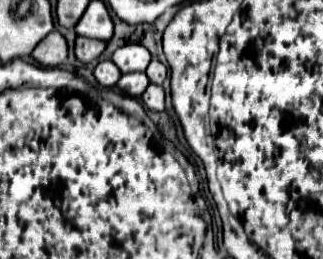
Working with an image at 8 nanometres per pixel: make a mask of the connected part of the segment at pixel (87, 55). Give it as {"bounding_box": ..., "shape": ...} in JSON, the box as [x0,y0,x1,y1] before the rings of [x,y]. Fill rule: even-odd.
{"bounding_box":[74,36,106,64],"shape":[[[78,36],[78,38],[76,38],[76,48],[74,48],[74,52],[76,52],[76,58],[86,64],[86,62],[96,60],[96,58],[104,52],[104,48],[106,48],[106,42],[104,42],[104,40]]]}

